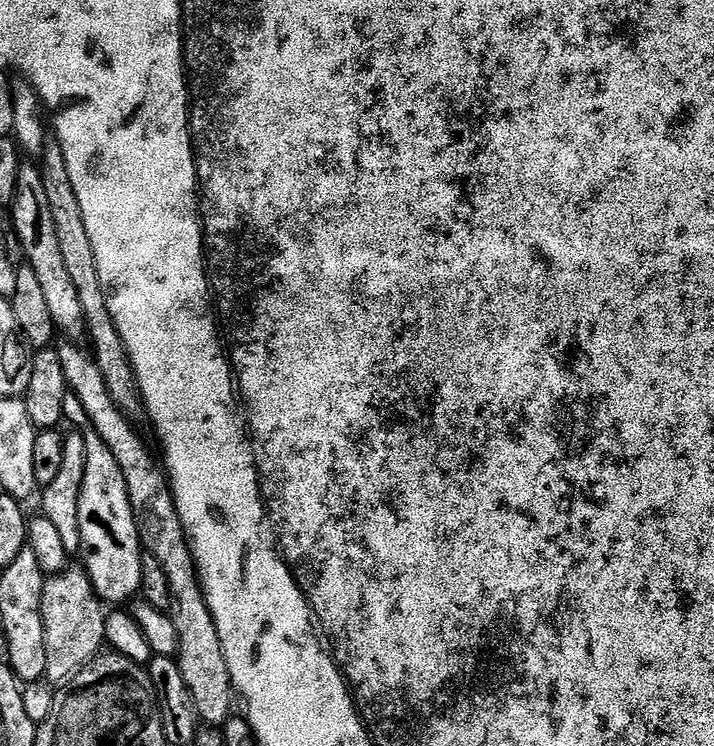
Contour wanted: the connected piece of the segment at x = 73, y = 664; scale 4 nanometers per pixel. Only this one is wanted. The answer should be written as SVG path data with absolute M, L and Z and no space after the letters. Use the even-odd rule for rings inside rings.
M65 567L64 571L49 575L40 594L40 609L46 634L45 677L56 686L63 685L74 673L86 665L105 647L104 622L106 608L92 588L83 567Z

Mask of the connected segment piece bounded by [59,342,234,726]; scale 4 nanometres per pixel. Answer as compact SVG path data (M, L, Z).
M68 342L65 345L65 348L59 349L59 353L71 395L84 407L84 412L92 423L89 424L91 431L98 433L102 442L110 446L110 454L114 454L118 466L122 466L122 478L126 478L130 510L134 510L140 547L147 555L158 558L166 574L166 582L170 586L170 606L167 613L172 617L174 630L178 632L178 663L182 670L182 682L186 682L186 690L190 690L197 717L208 726L223 725L233 711L234 689L230 666L226 666L226 654L222 650L222 642L218 638L208 603L204 600L204 589L200 586L200 577L196 575L188 535L180 521L170 481L161 469L160 472L156 469L151 454L135 430L128 425L129 417L120 411L114 398L110 398L110 390L106 390L106 382L102 382L102 374L95 359L87 351L84 353L82 349L75 348L78 347L75 343Z

